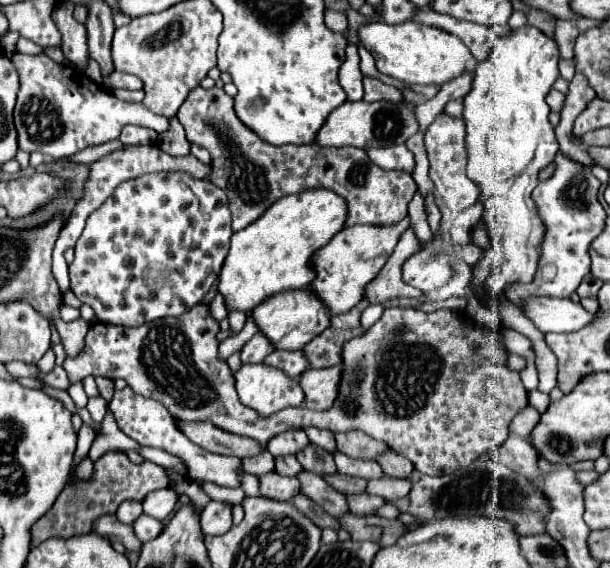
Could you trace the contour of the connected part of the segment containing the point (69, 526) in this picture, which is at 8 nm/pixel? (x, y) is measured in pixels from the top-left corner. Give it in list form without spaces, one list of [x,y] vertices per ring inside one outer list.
[[[107,452],[103,454],[97,464],[93,464],[93,476],[89,480],[71,480],[61,494],[57,496],[51,510],[47,510],[33,526],[31,526],[31,548],[39,546],[51,536],[75,536],[75,534],[89,534],[93,530],[93,522],[105,514],[115,514],[117,506],[125,500],[143,502],[145,496],[153,490],[171,486],[169,474],[163,466],[153,462],[133,464],[125,452]]]

